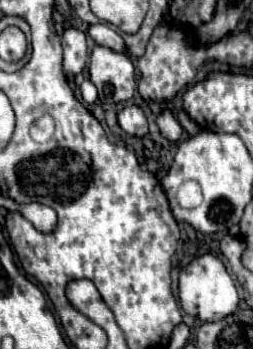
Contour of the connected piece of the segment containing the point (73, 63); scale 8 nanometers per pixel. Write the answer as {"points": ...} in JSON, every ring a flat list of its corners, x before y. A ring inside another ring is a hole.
{"points":[[66,29,62,33,62,47,64,47,64,71,66,73,80,73,84,69,88,51,86,51,86,35,80,29]]}

